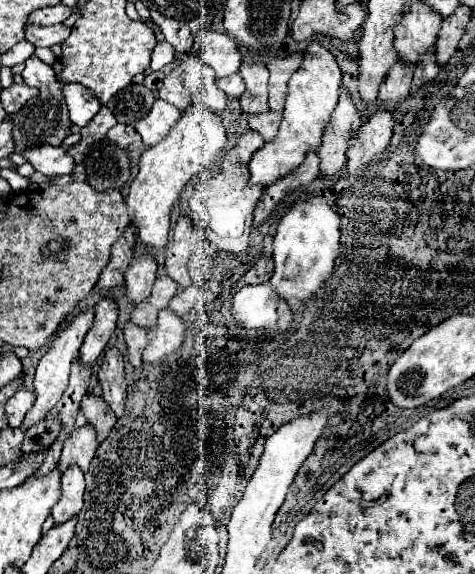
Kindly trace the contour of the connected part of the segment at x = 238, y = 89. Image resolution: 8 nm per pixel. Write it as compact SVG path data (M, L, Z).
M234 73L234 75L228 75L224 79L218 79L216 83L230 97L240 97L244 93L244 81L242 81L240 73Z

